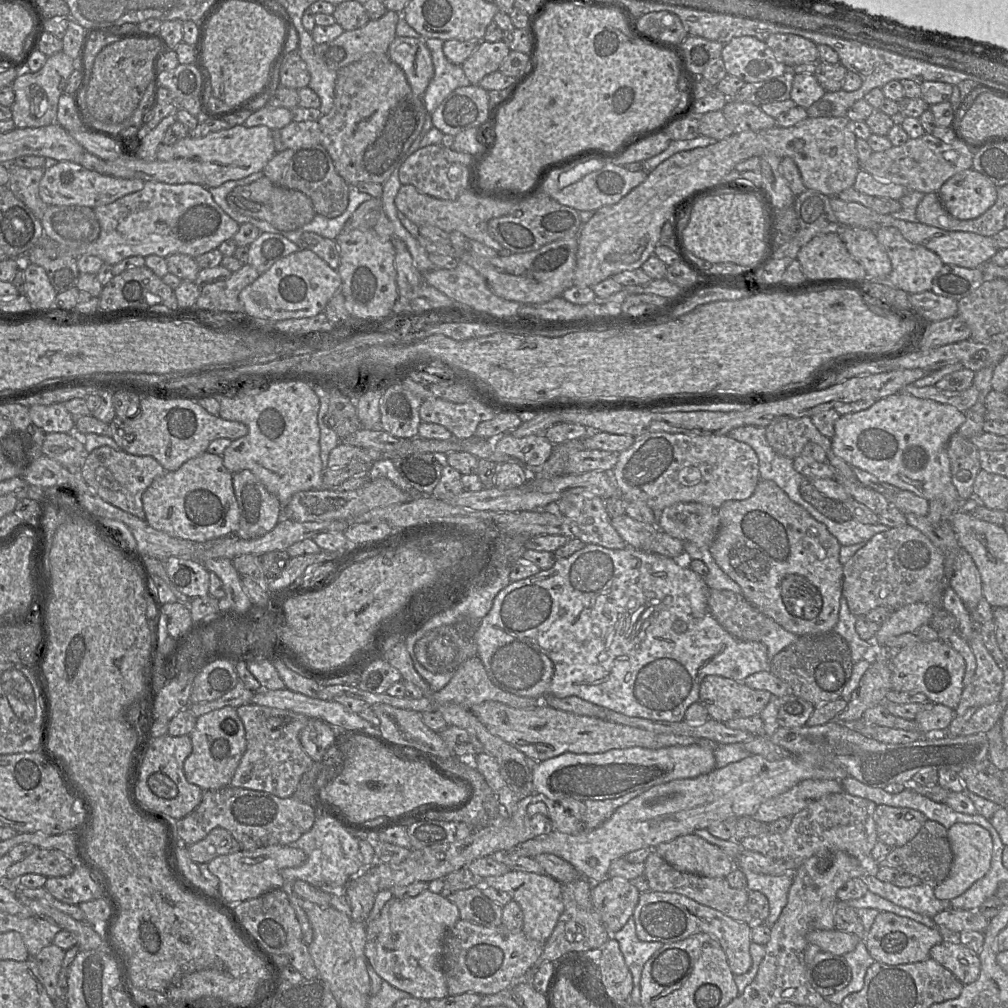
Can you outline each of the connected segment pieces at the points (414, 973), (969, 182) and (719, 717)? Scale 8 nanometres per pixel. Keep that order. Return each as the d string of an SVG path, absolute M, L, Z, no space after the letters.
M433 885L415 897L392 897L379 916L366 923L367 961L384 981L414 998L424 1001L445 998L449 994L442 969L442 945L446 932L459 919L457 906Z
M971 167L950 177L937 194L943 207L952 217L972 220L995 203L996 188L990 179Z
M718 675L706 676L700 684L699 691L699 703L706 708L710 719L719 722L760 716L772 697L774 696L766 690L752 689L743 682L736 682Z

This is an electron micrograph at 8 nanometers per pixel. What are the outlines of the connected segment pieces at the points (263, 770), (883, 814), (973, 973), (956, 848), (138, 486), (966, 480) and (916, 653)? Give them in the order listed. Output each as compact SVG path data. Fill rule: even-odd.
M255 704L242 705L236 711L244 724L247 743L230 785L267 792L279 798L291 797L302 776L314 763L299 738L310 718L290 710Z
M877 805L874 813L877 839L895 848L912 840L926 816L913 808Z
M957 940L945 941L933 946L930 958L943 965L964 985L976 981L980 974L979 955Z
M956 823L947 830L947 836L953 853L953 862L947 878L934 888L934 894L941 900L952 900L990 870L993 856L993 839L990 832L978 824Z
M101 446L89 453L81 475L87 485L104 501L145 520L142 495L153 480L164 475L163 466L152 456L136 456L125 451L116 451L109 446Z
M956 432L949 439L947 453L953 485L959 497L968 500L974 495L973 484L981 470L978 448L969 439Z
M937 639L920 641L893 653L890 658L892 690L922 693L929 702L945 705L956 710L963 691L965 661L955 649Z

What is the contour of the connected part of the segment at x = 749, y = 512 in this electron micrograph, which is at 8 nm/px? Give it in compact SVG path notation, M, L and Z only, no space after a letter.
M760 479L754 493L745 500L729 500L719 508L720 528L710 546L711 554L719 567L742 589L744 598L759 612L773 619L788 632L797 636L820 634L834 630L840 610L840 598L843 589L843 565L839 560L841 545L827 527L813 518L809 512L799 504L793 502L789 496L773 481Z

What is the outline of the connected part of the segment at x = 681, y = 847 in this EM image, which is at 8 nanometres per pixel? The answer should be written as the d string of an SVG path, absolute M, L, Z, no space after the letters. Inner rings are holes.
M695 833L661 843L653 851L681 872L726 878L735 868L734 861L721 848Z

